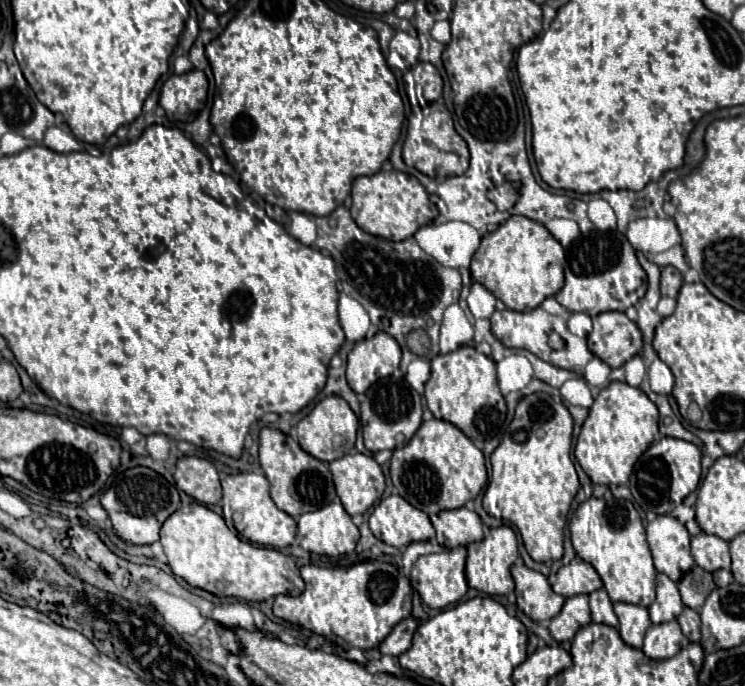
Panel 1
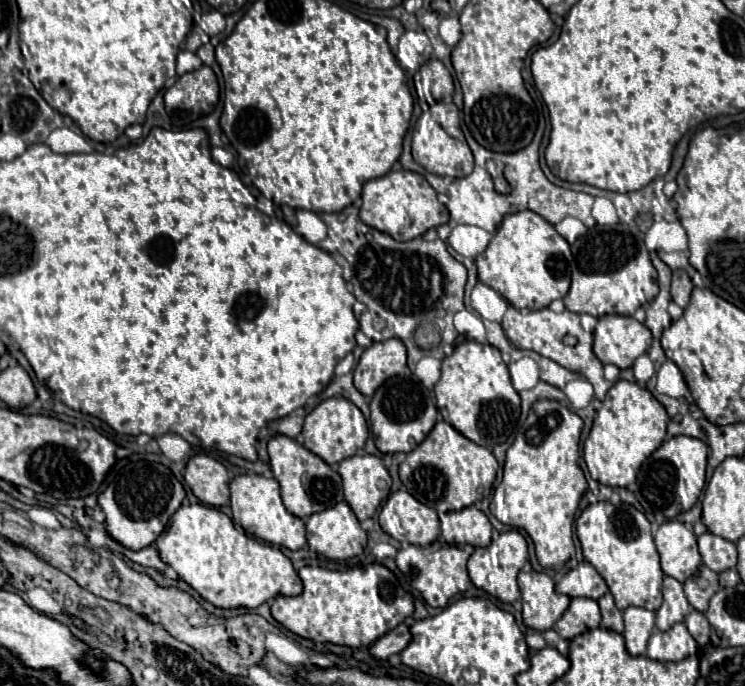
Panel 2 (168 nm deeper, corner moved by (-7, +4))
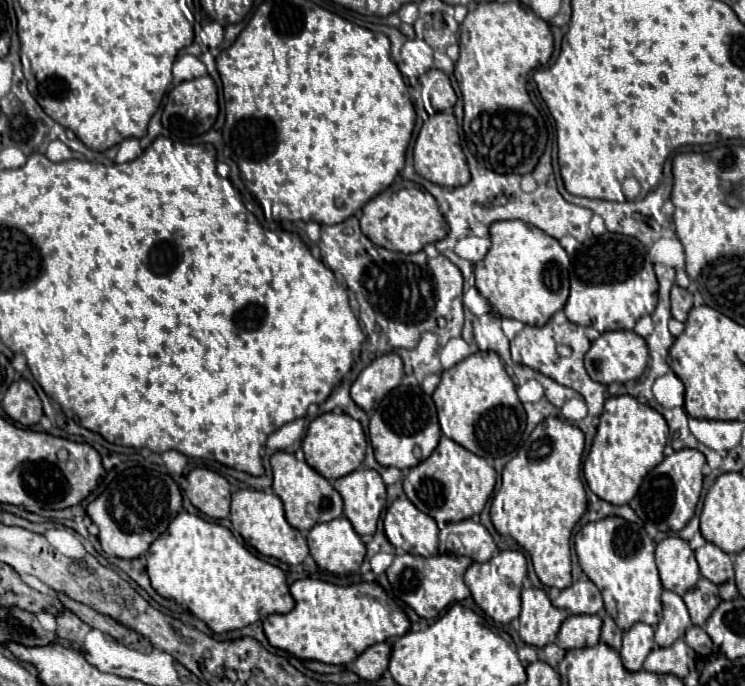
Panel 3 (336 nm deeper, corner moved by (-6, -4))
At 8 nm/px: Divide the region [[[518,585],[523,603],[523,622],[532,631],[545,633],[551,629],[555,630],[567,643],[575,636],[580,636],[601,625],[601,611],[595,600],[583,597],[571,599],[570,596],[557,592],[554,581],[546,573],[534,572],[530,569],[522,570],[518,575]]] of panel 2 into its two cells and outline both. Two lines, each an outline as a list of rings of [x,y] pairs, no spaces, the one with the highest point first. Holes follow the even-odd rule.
[[[530,569],[520,571],[518,585],[525,626],[539,633],[553,629],[571,603],[570,596],[557,592],[554,581],[546,573]]]
[[[577,597],[571,600],[563,616],[553,626],[565,643],[588,630],[598,628],[602,617],[599,604],[590,598]]]

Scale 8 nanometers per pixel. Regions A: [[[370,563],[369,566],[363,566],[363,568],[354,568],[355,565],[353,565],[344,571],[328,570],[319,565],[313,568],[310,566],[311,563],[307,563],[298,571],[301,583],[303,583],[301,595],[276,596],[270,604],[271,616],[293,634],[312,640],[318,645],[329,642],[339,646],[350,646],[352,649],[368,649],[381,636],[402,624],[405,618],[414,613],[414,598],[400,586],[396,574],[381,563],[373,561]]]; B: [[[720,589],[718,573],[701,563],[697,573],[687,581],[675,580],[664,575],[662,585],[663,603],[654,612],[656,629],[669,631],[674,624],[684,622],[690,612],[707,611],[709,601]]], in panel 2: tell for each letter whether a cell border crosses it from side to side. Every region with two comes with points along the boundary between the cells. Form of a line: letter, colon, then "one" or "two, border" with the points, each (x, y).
A: one
B: two, border (683, 583), (684, 595), (694, 608)

